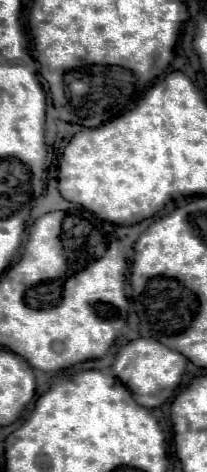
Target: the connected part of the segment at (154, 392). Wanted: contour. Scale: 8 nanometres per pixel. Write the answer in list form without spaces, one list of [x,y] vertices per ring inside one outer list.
[[[137,338],[119,350],[113,372],[133,392],[137,404],[145,408],[157,408],[173,396],[173,390],[185,372],[185,364],[187,358],[181,352],[163,346],[155,338]]]

